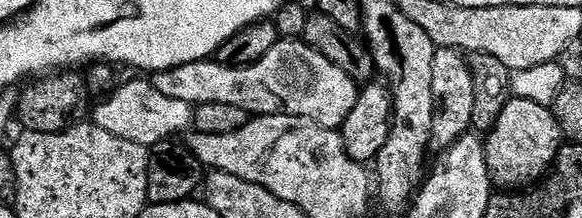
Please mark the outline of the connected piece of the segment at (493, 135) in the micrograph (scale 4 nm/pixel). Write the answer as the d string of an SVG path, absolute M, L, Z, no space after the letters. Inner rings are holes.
M513 98L501 110L501 118L486 133L487 169L492 185L499 190L523 190L542 181L559 157L561 133L554 111L537 102Z

